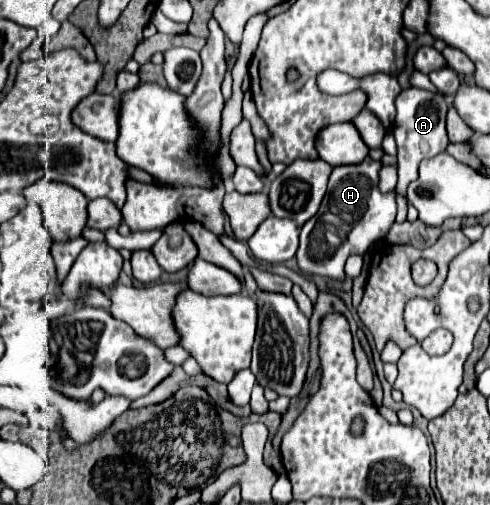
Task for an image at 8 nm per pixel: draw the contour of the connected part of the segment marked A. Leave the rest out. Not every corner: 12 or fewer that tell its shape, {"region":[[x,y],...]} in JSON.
{"region":[[404,88],[396,100],[396,192],[448,146],[440,92]]}

